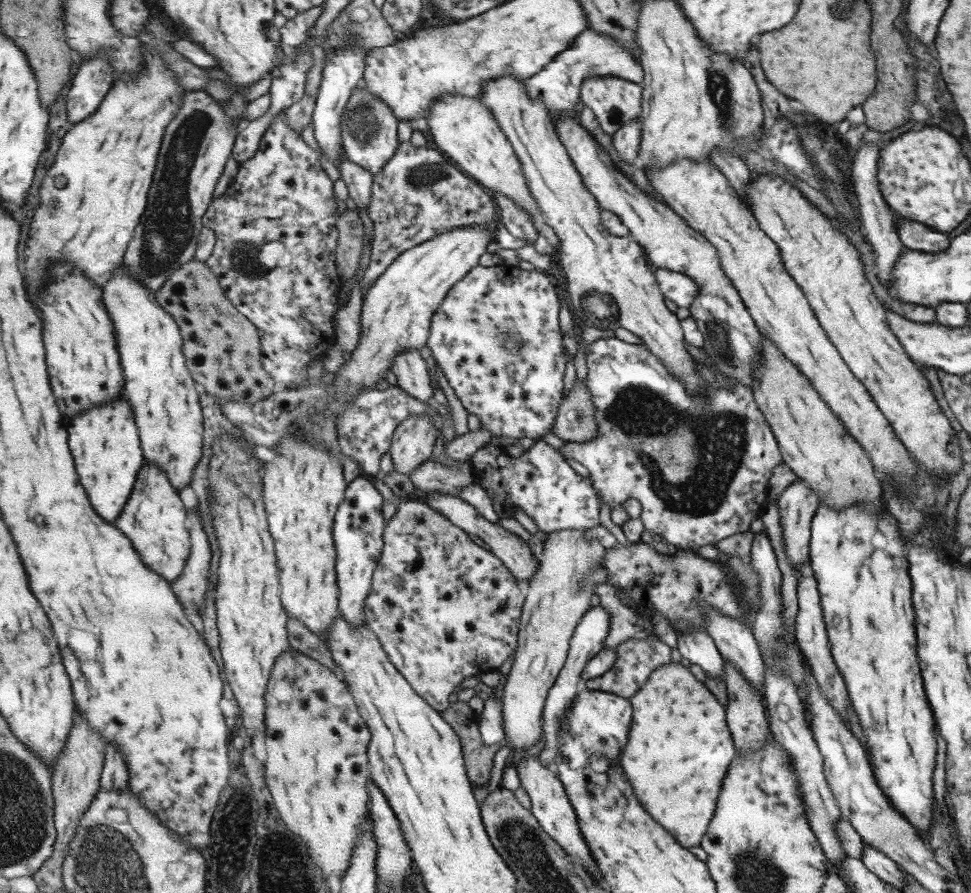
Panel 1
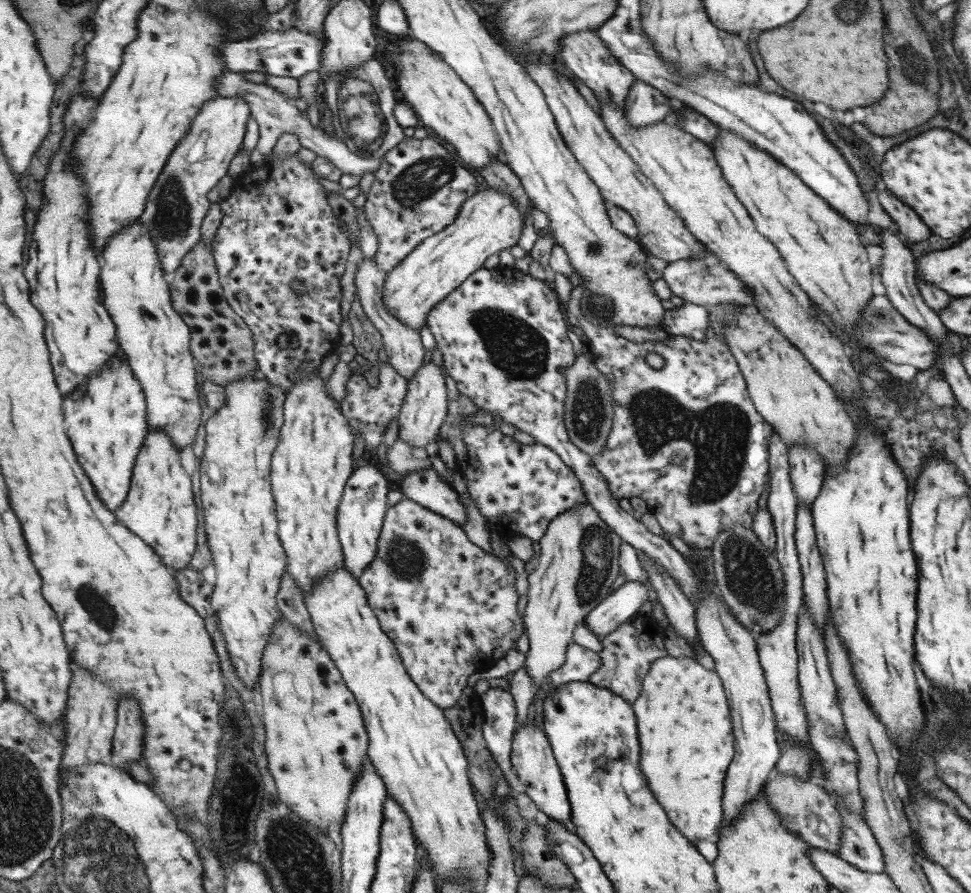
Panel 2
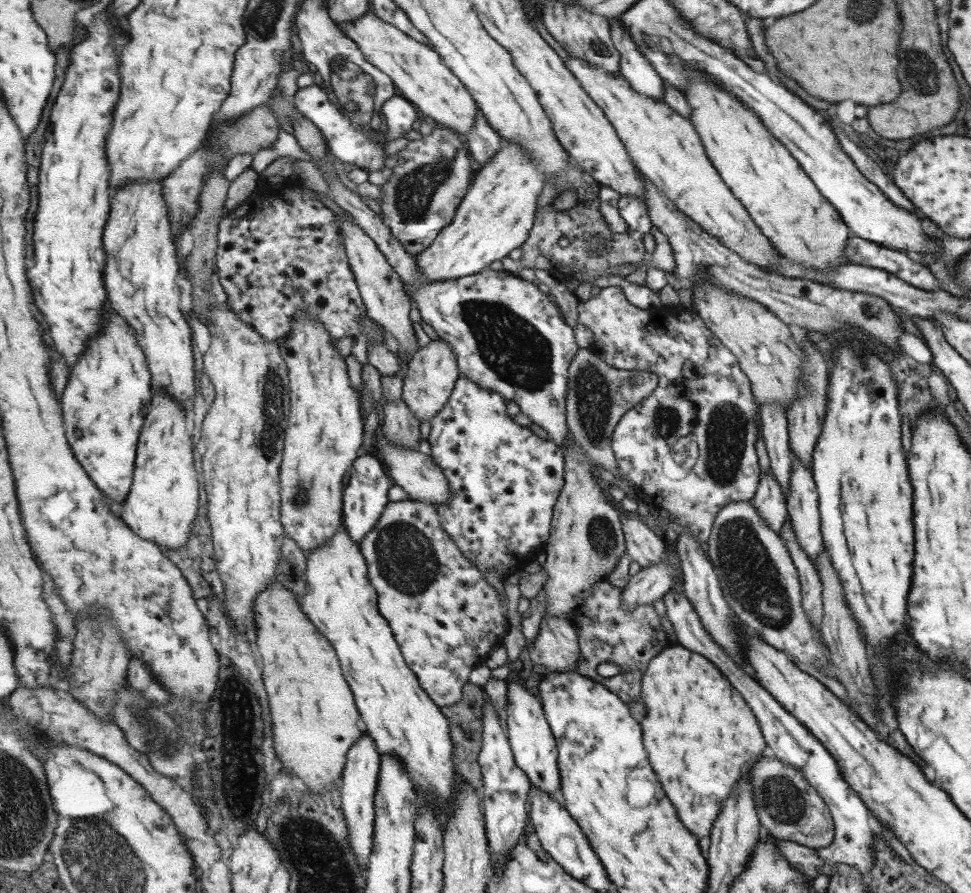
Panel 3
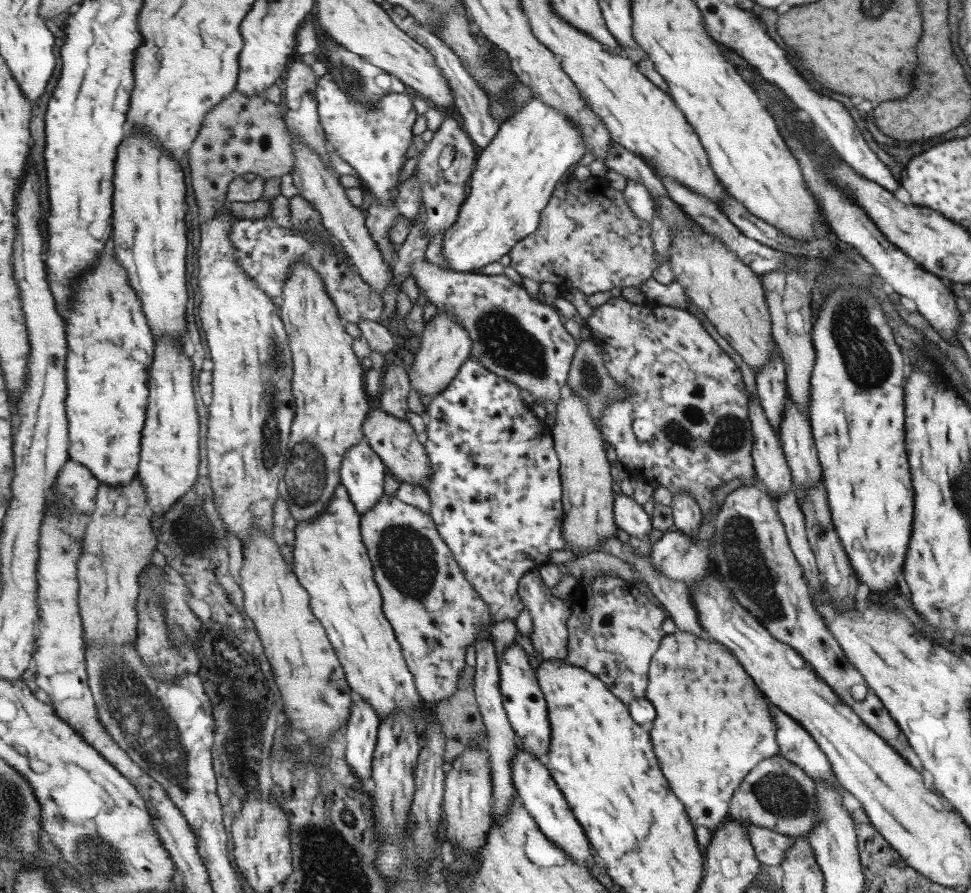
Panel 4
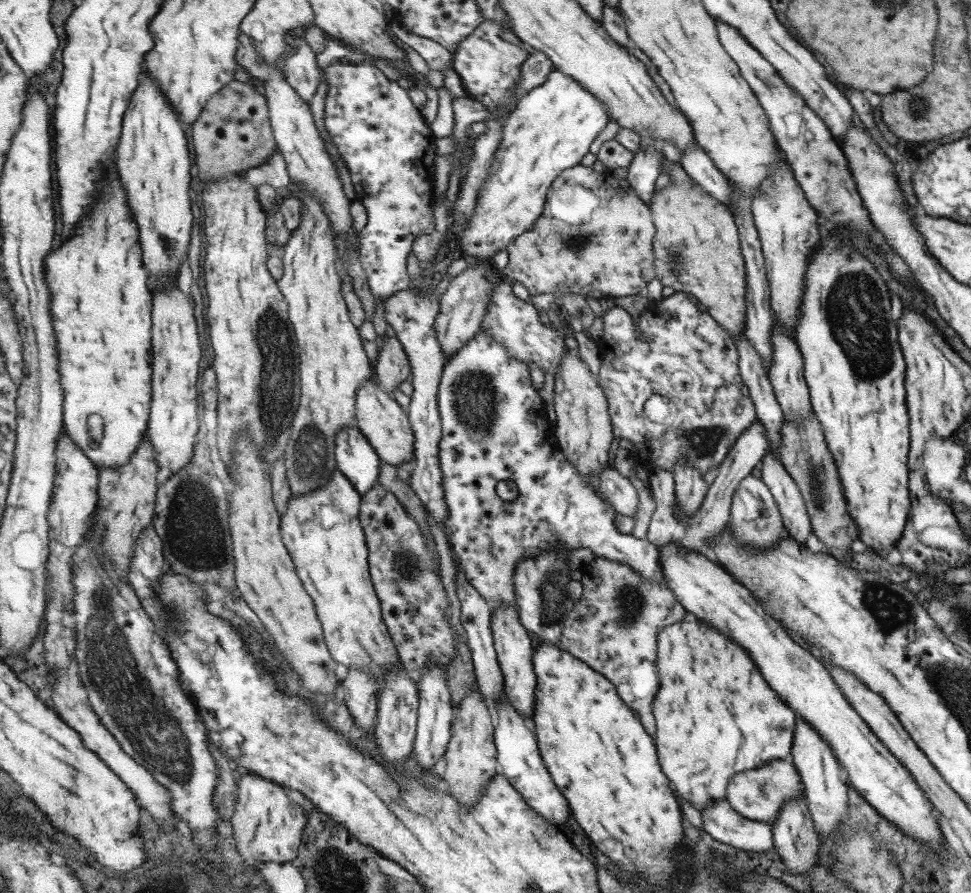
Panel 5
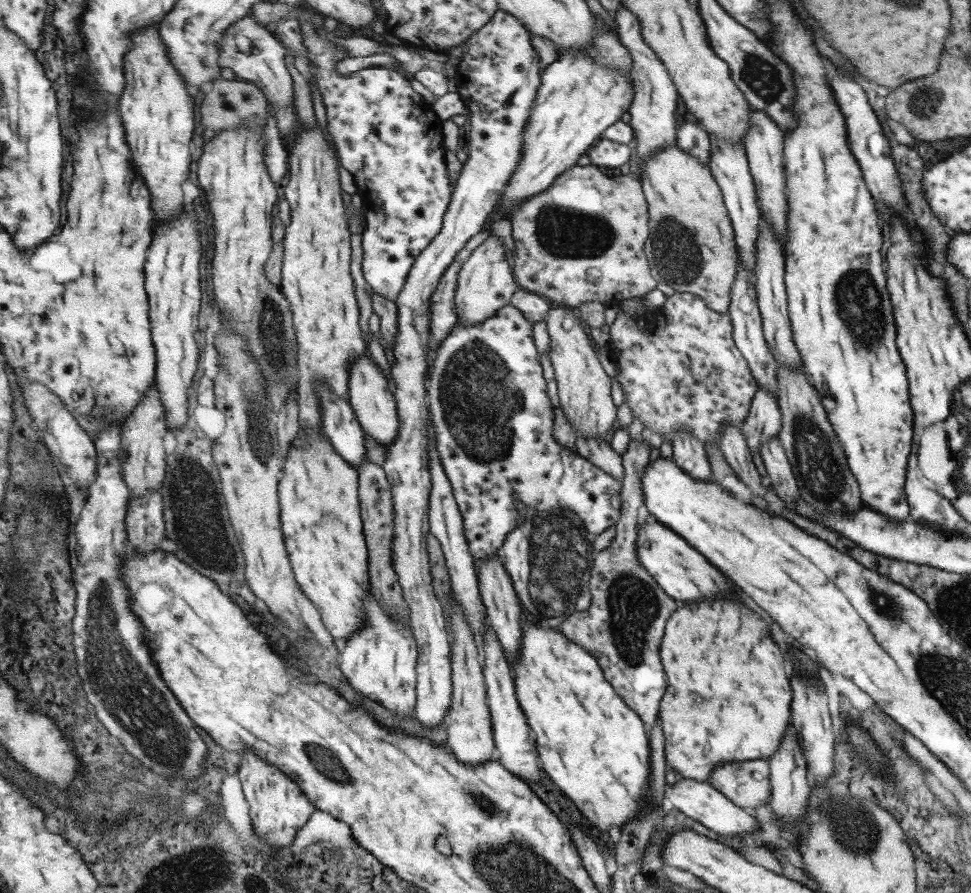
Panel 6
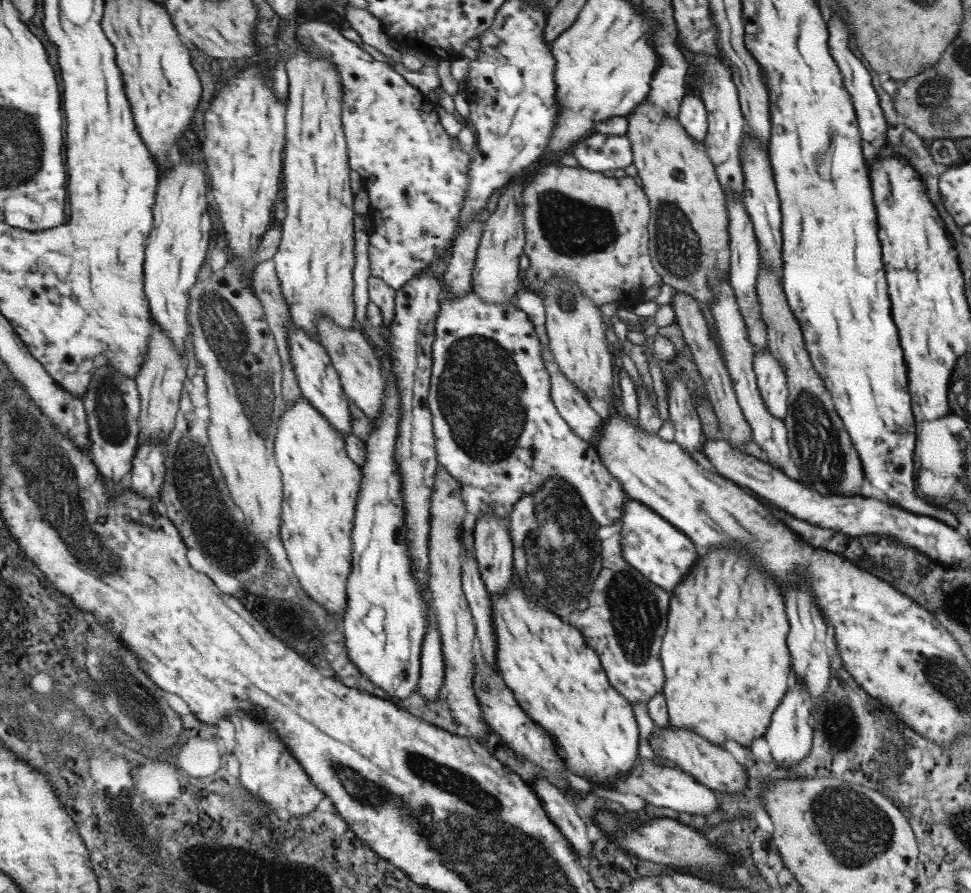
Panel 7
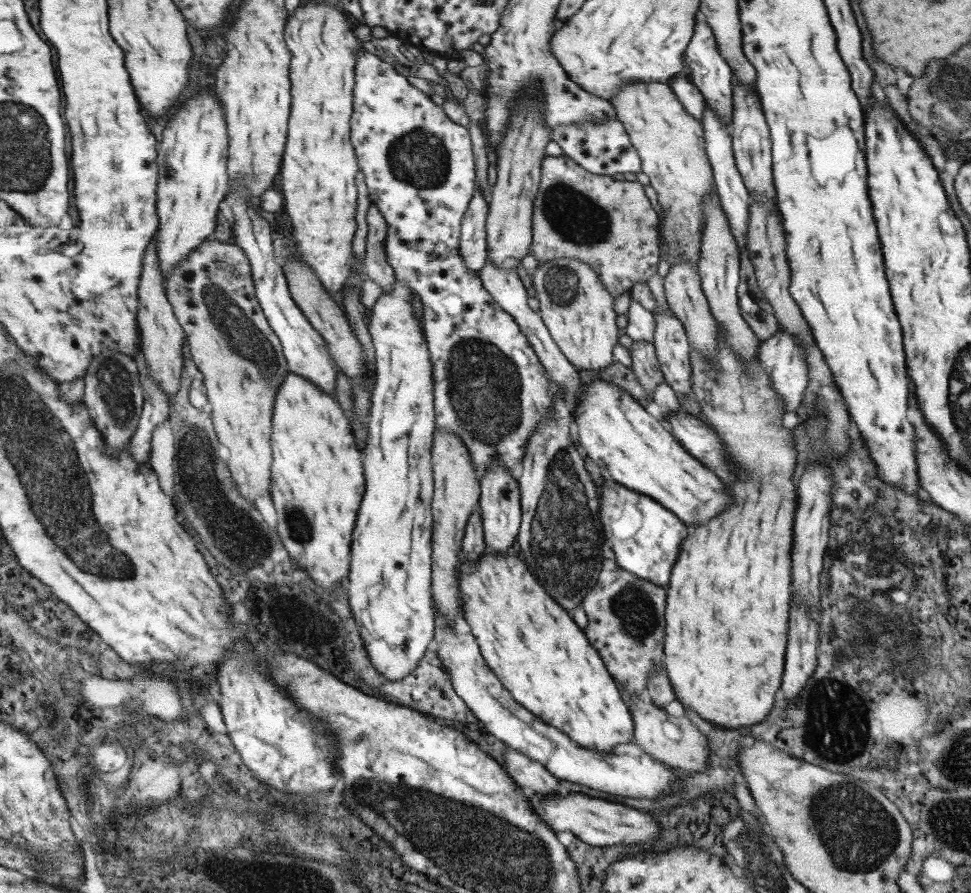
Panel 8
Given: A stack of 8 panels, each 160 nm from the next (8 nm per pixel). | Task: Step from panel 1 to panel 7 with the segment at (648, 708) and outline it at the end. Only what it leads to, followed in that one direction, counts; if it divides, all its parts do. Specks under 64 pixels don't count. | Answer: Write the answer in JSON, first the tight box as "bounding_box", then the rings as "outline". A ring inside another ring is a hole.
{"bounding_box":[660,544,791,751],"outline":[[[732,544],[732,546],[728,546],[725,550],[723,548],[712,548],[705,558],[701,558],[699,555],[696,563],[690,568],[690,571],[684,578],[681,579],[680,585],[670,592],[671,600],[668,602],[667,626],[660,644],[660,661],[663,663],[665,676],[669,674],[669,682],[664,682],[665,690],[660,690],[660,692],[665,696],[668,724],[673,724],[677,728],[687,728],[687,730],[691,730],[695,734],[701,734],[701,738],[707,739],[715,746],[721,747],[726,740],[733,740],[733,742],[737,742],[739,746],[749,751],[751,742],[755,738],[759,738],[759,736],[765,734],[771,720],[771,715],[785,694],[791,670],[790,658],[787,656],[787,648],[785,648],[785,638],[789,627],[786,612],[784,611],[783,593],[777,590],[777,583],[773,581],[772,576],[763,574],[760,566],[759,570],[755,566],[751,566],[751,561],[747,560],[747,556],[749,556],[748,548],[745,548],[745,550],[743,548],[741,547],[741,550],[739,550],[737,544]]]}

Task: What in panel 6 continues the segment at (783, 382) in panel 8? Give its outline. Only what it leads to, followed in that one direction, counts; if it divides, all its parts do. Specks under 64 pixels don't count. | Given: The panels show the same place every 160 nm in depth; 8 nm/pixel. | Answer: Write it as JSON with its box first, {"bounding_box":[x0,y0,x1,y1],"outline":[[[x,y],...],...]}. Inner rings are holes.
{"bounding_box":[739,386,780,455],"outline":[[[758,386],[751,399],[747,417],[739,425],[751,455],[757,454],[763,443],[778,435],[780,418],[775,396],[762,386]]]}

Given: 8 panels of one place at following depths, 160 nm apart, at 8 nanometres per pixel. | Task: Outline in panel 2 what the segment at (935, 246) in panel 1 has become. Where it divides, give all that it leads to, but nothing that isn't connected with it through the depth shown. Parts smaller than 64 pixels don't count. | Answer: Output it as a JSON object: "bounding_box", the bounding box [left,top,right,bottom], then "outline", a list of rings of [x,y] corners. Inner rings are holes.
{"bounding_box":[877,190,930,240],"outline":[[[877,190],[877,200],[885,214],[898,226],[898,235],[902,240],[925,240],[930,230],[919,220],[912,208],[901,204],[890,190]]]}

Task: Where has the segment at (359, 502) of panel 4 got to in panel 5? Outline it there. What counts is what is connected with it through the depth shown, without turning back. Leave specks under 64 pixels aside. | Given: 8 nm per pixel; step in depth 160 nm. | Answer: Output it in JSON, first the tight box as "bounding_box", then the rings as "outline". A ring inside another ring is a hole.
{"bounding_box":[336,426,382,494],"outline":[[[357,426],[341,428],[336,439],[336,459],[338,470],[348,475],[348,479],[356,486],[360,493],[367,494],[375,485],[380,482],[382,458],[369,443],[367,436]]]}

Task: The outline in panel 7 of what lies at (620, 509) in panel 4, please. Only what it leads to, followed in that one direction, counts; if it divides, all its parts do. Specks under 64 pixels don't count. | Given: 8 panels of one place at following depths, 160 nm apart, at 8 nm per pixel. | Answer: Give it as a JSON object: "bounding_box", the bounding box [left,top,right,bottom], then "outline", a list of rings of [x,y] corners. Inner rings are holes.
{"bounding_box":[542,351,604,446],"outline":[[[542,351],[545,366],[547,366],[547,372],[551,376],[552,380],[552,397],[554,403],[557,405],[561,416],[567,421],[567,424],[571,426],[573,432],[576,432],[581,438],[585,439],[593,446],[593,439],[602,432],[602,426],[604,426],[604,419],[589,406],[589,400],[584,392],[581,392],[567,377],[565,373],[561,371],[561,367],[557,365],[554,354],[550,351]]]}

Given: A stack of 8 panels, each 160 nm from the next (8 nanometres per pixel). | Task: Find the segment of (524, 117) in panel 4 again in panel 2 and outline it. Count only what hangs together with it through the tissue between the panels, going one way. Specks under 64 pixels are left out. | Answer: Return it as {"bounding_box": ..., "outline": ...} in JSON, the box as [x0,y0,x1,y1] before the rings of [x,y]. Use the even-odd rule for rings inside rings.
{"bounding_box":[384,189,525,332],"outline":[[[488,189],[477,192],[463,205],[457,220],[447,229],[426,238],[391,273],[384,286],[385,307],[421,332],[428,326],[428,317],[454,290],[457,290],[473,273],[485,266],[487,258],[499,254],[501,250],[515,246],[525,228],[524,217],[519,203],[508,190]]]}

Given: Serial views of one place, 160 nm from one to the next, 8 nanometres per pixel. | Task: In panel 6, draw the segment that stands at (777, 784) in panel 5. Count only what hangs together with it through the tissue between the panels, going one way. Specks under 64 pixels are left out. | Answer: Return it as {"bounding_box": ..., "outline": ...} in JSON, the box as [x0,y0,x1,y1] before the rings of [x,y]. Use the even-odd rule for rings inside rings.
{"bounding_box":[707,759,770,811],"outline":[[[763,759],[722,762],[711,771],[707,784],[738,808],[753,811],[770,797],[769,763]]]}

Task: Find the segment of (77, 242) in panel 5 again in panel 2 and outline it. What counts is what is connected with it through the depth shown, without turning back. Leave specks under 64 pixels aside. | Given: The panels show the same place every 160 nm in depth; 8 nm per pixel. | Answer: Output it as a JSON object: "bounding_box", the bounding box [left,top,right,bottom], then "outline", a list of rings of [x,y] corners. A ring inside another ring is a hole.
{"bounding_box":[65,352,149,512],"outline":[[[120,352],[105,369],[81,385],[77,394],[65,398],[69,436],[75,444],[76,456],[85,466],[89,478],[93,478],[100,499],[113,512],[128,498],[132,489],[133,466],[149,433],[148,399],[136,376],[127,354]]]}

